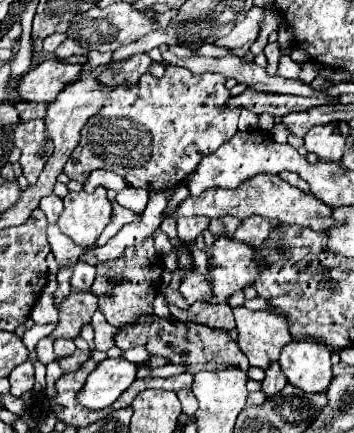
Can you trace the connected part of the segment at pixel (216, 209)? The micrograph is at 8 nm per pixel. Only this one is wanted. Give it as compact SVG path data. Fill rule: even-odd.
M258 174L234 190L208 188L198 198L188 196L184 202L178 204L178 208L172 214L168 214L168 218L176 220L180 216L196 216L196 214L208 216L208 218L218 218L218 216L226 216L226 214L232 214L236 218L246 218L246 216L258 214L258 216L264 216L264 218L270 218L276 222L284 222L284 224L308 226L318 232L322 232L324 228L330 228L330 224L332 224L330 206L326 206L322 200L318 200L312 194L304 194L302 190L298 190L296 186L290 186L280 176L274 176L274 174Z

